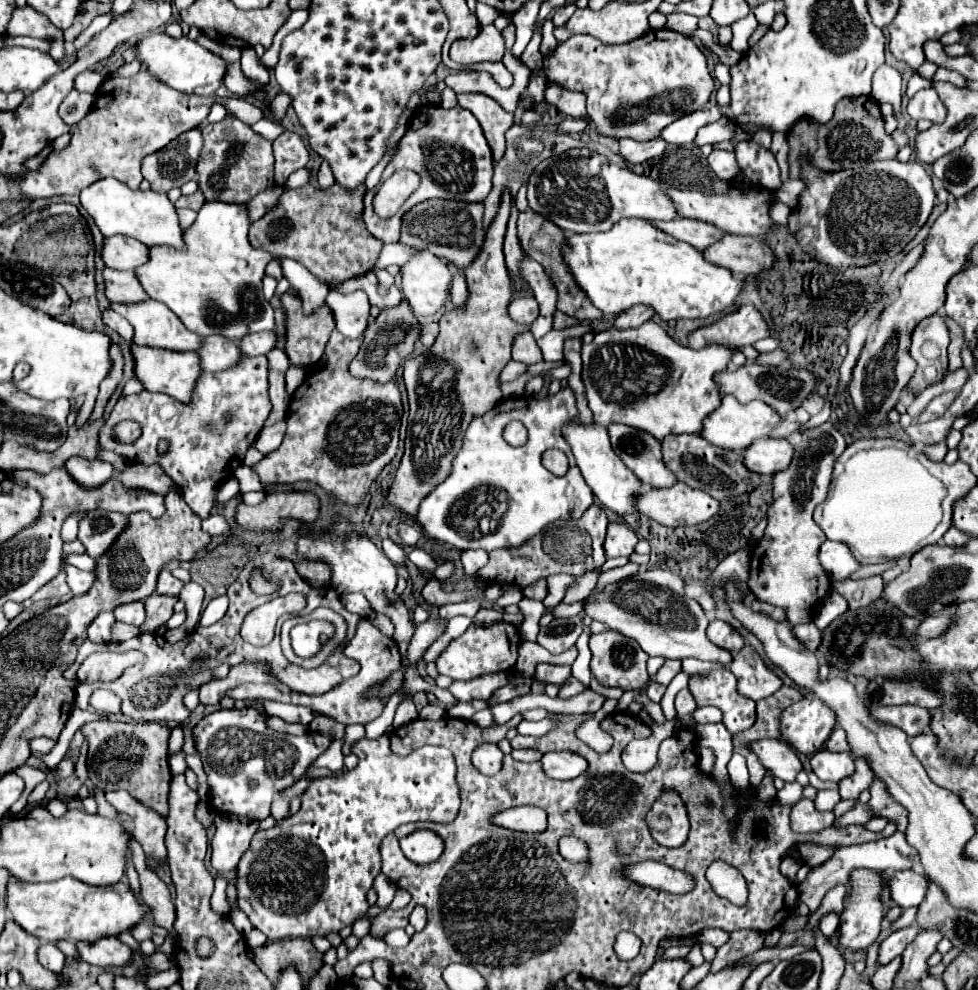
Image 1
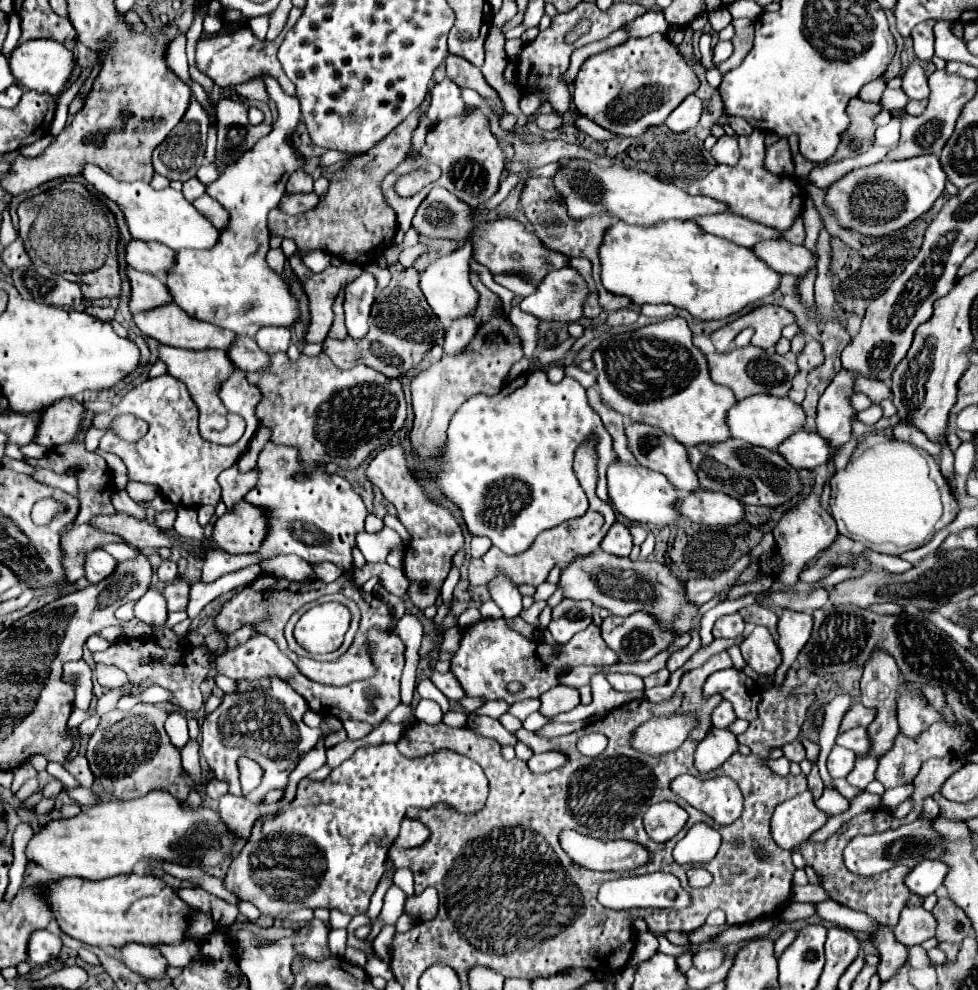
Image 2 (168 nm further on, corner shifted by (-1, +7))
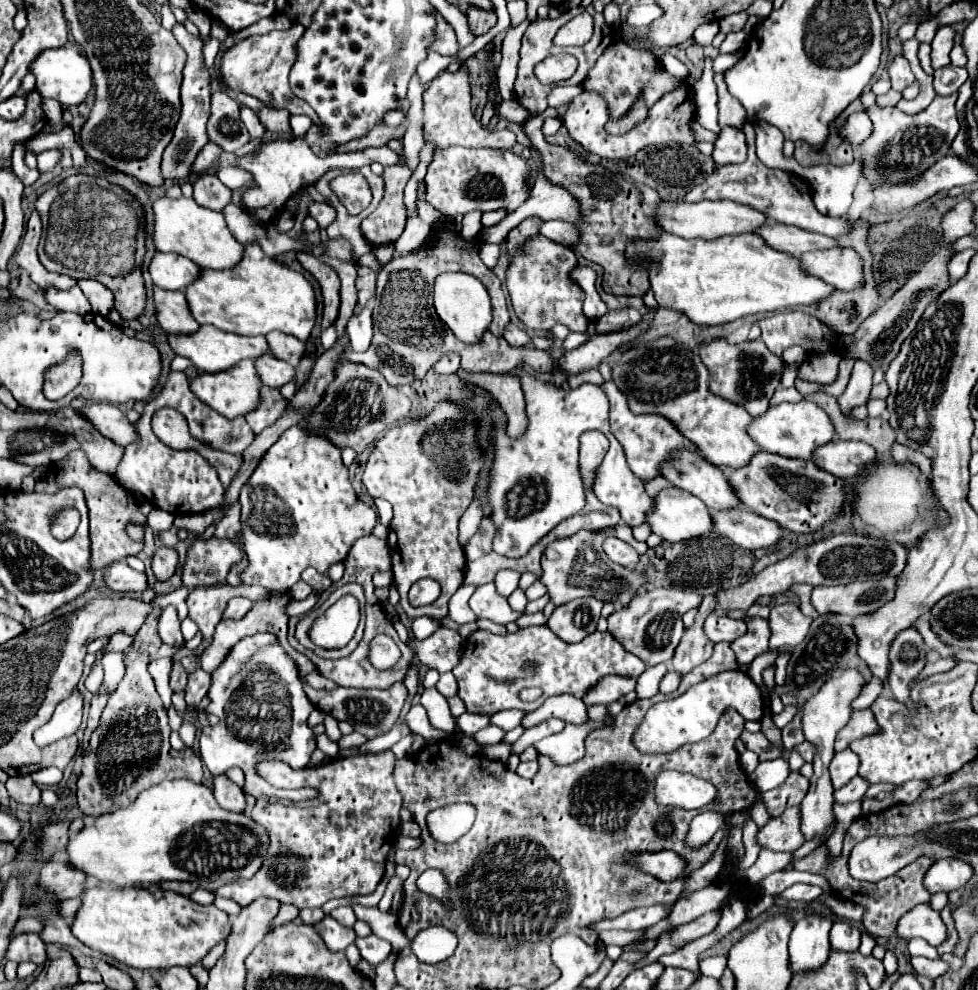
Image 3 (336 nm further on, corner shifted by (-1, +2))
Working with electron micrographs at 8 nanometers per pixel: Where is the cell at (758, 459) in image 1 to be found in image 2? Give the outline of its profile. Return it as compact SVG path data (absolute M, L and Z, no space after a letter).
M795 432L777 446L777 454L781 454L791 468L801 470L827 462L827 458L831 458L831 448L815 432Z

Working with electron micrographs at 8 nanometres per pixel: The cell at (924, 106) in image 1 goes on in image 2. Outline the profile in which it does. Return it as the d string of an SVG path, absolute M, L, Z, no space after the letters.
M911 64L903 74L903 92L911 100L927 100L929 98L929 84L923 68L919 64Z

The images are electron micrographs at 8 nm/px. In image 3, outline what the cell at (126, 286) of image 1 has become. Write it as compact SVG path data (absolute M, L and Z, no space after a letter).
M155 287L155 307L159 325L173 335L191 335L199 329L183 291L165 291Z

